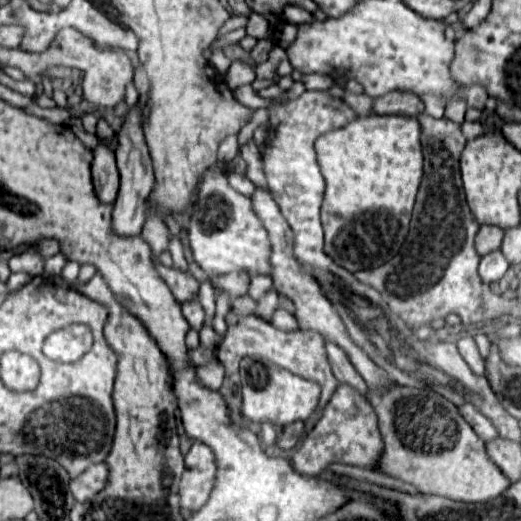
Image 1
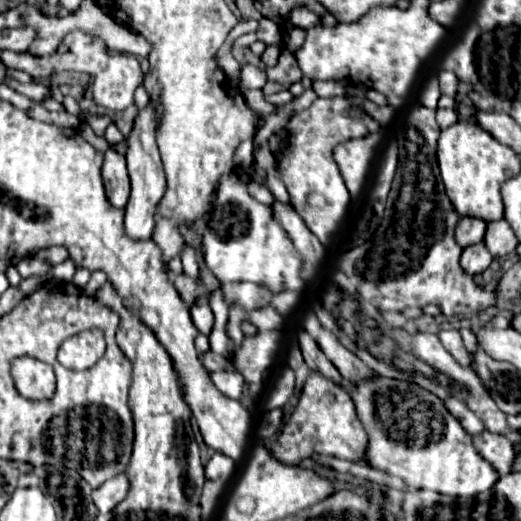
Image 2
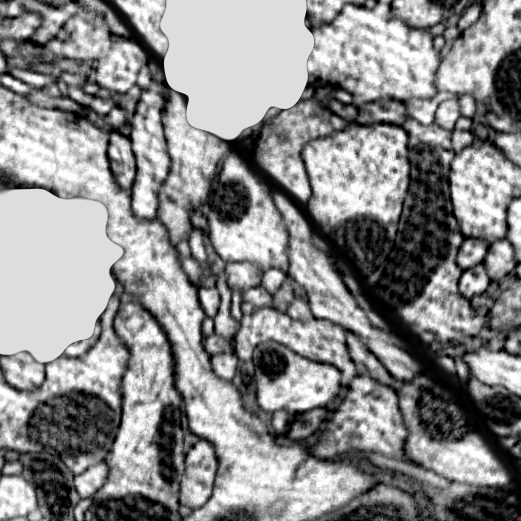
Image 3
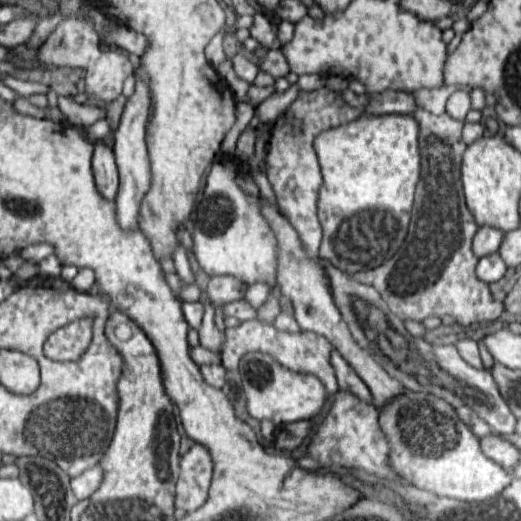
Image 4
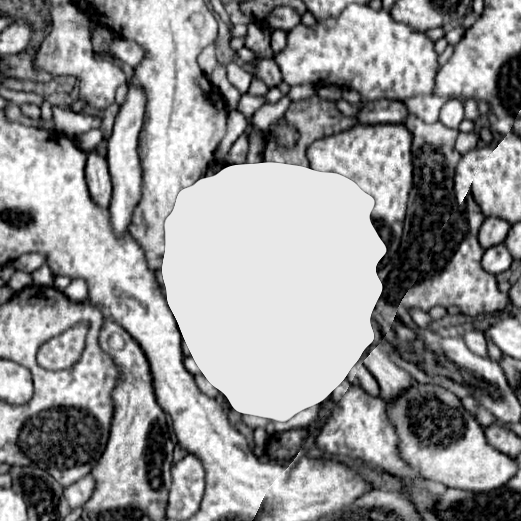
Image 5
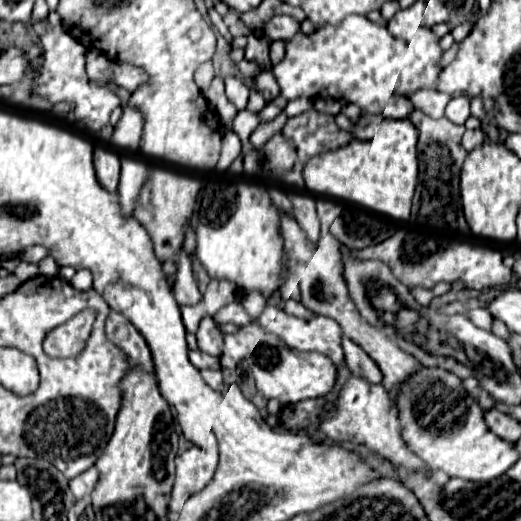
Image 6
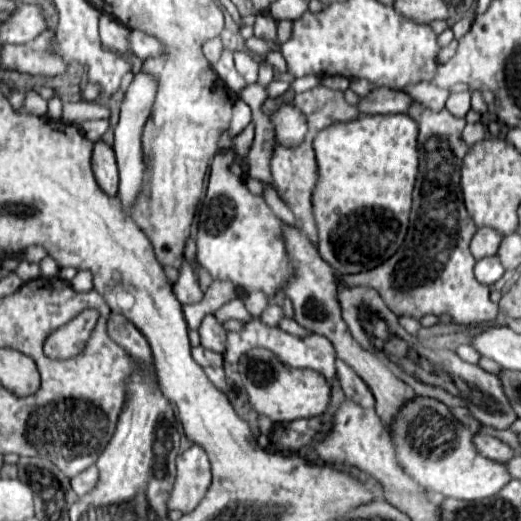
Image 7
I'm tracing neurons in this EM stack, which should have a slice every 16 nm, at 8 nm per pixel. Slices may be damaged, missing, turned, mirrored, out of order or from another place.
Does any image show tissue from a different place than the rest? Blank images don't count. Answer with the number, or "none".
none

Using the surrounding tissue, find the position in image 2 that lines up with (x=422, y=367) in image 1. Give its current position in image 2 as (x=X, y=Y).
(x=401, y=356)

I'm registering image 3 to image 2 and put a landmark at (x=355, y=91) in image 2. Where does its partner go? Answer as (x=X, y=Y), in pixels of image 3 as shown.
(x=325, y=93)

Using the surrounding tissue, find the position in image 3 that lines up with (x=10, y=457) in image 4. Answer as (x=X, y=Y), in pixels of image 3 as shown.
(x=14, y=454)

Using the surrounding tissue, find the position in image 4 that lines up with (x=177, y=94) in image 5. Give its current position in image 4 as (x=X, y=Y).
(x=184, y=85)

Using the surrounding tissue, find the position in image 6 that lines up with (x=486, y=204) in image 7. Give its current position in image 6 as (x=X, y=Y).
(x=485, y=213)

